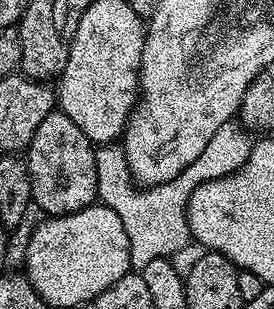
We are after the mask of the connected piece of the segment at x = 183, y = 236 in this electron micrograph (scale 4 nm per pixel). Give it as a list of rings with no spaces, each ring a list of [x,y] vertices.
[[[230,122],[221,127],[207,142],[203,154],[187,166],[187,170],[180,172],[175,178],[171,178],[162,184],[151,184],[148,186],[138,186],[127,166],[124,147],[121,146],[101,146],[96,149],[97,153],[97,195],[100,203],[106,209],[114,211],[119,216],[124,229],[127,232],[127,241],[130,243],[130,262],[134,269],[140,270],[147,265],[147,262],[154,261],[155,258],[168,257],[173,258],[176,252],[184,250],[188,244],[191,244],[189,234],[189,223],[185,211],[191,207],[194,192],[202,186],[209,186],[214,182],[220,182],[225,177],[230,176],[232,172],[237,172],[243,166],[243,162],[251,154],[255,140],[252,135],[240,123]]]

